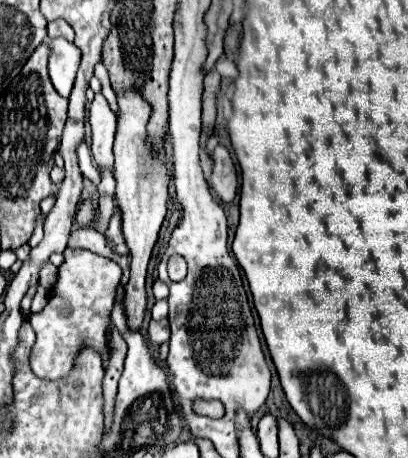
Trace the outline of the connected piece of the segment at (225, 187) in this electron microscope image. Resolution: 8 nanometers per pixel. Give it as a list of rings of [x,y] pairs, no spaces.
[[[218,144],[212,152],[212,160],[214,160],[214,168],[208,182],[218,192],[222,202],[232,202],[238,190],[238,176],[230,152],[222,144]]]

